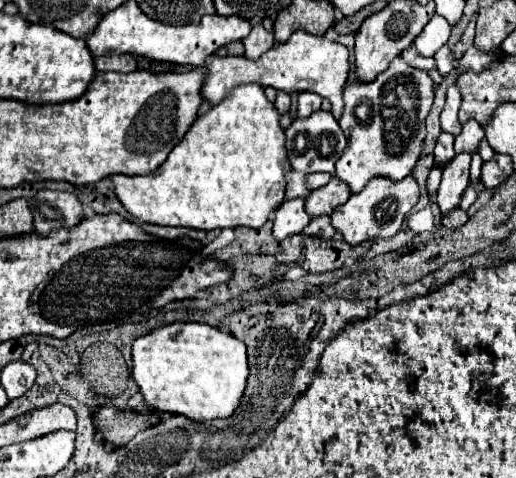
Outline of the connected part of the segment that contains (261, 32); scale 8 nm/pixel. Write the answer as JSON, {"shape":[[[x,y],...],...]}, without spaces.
{"shape":[[[255,24],[249,32],[249,36],[245,36],[241,42],[245,46],[245,56],[251,60],[259,60],[259,56],[275,44],[275,38],[261,24]]]}

